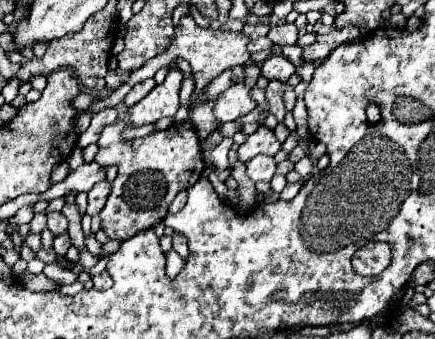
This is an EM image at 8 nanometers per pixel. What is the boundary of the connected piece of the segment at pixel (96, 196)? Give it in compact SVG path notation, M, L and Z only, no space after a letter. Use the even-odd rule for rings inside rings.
M104 180L104 182L94 184L94 188L88 192L88 208L86 208L86 214L90 214L90 216L98 214L104 208L104 204L106 204L108 194L110 194L110 182Z

